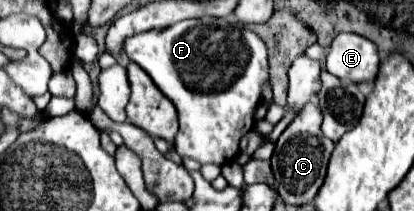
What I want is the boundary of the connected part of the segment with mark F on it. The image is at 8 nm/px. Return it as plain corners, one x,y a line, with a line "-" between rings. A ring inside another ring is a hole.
200,17
186,19
168,29
152,29
148,33
134,35
126,39
124,47
130,61
138,63
156,83
156,87
174,103
178,111
178,135
174,139
176,153
184,159
196,159
198,163
224,165
240,153
240,139
254,129
254,111
262,101
264,85
270,83
268,77
268,47
252,33
246,25
230,19

